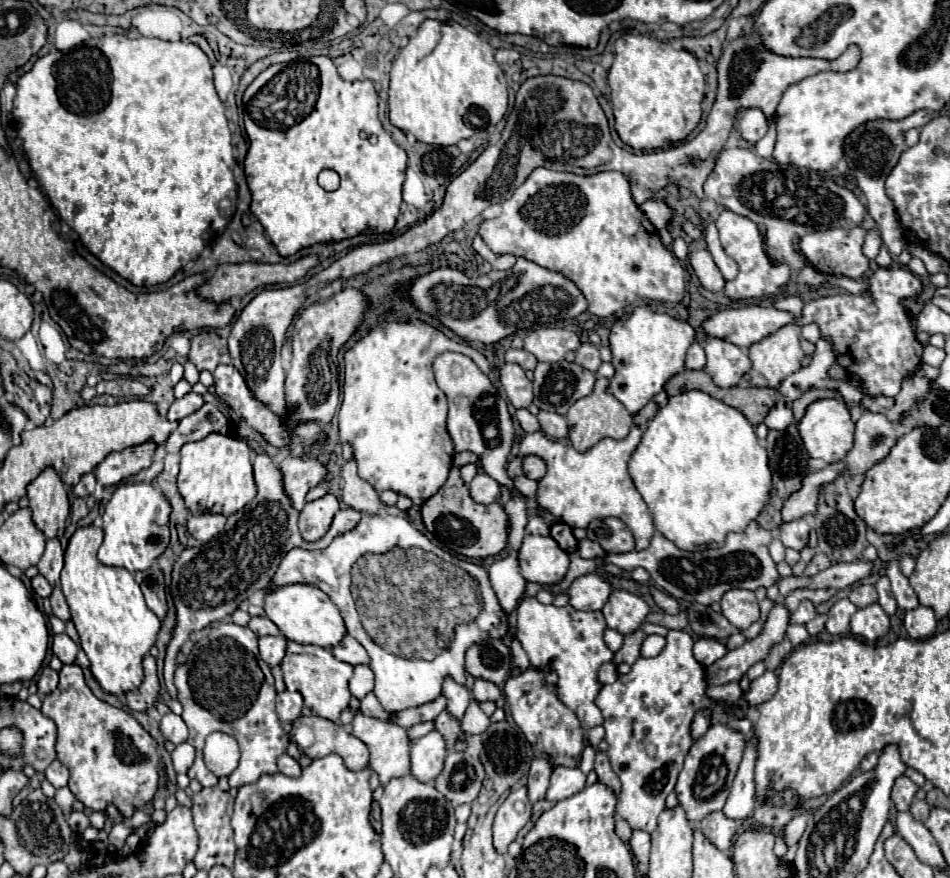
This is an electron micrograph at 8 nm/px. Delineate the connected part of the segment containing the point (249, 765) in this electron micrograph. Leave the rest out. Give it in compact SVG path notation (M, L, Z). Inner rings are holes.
M222 622L210 628L204 640L198 640L188 656L188 662L176 668L174 684L178 688L178 700L184 706L182 718L188 724L188 742L196 748L196 760L188 770L190 778L196 778L202 787L215 786L218 778L208 770L203 759L205 739L210 732L220 730L234 736L240 744L240 766L230 774L230 786L240 788L254 784L262 774L276 774L276 760L286 752L290 738L284 734L282 724L274 712L274 678L270 668L258 656L258 636L234 622ZM220 684L220 686L208 686ZM230 684L230 708L228 696L224 696Z

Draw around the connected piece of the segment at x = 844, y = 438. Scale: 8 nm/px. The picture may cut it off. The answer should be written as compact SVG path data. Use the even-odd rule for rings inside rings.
M816 400L816 402L812 402L806 408L806 412L798 424L798 432L802 436L802 442L804 442L808 456L820 458L828 464L842 460L854 444L854 422L850 420L846 404L842 404L840 400Z

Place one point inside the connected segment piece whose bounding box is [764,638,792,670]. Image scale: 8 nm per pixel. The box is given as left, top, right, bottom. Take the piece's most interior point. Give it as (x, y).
(778, 654)

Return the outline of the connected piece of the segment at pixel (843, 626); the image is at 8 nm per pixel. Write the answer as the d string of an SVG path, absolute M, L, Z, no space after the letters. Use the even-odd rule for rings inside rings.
M842 598L838 600L830 612L828 612L828 622L826 622L826 630L832 634L832 636L842 636L842 634L850 634L850 618L854 616L858 608L848 600L848 598Z

